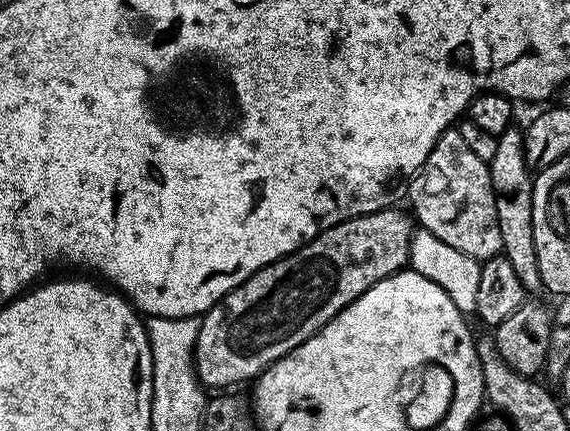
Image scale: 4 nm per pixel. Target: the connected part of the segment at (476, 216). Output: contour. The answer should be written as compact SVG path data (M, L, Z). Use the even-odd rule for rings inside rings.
M458 129L437 137L437 145L433 145L421 169L411 176L410 191L410 210L422 230L433 233L433 237L441 237L445 245L453 245L453 249L461 249L461 253L480 261L502 252L497 205L491 188L491 168L469 150Z

